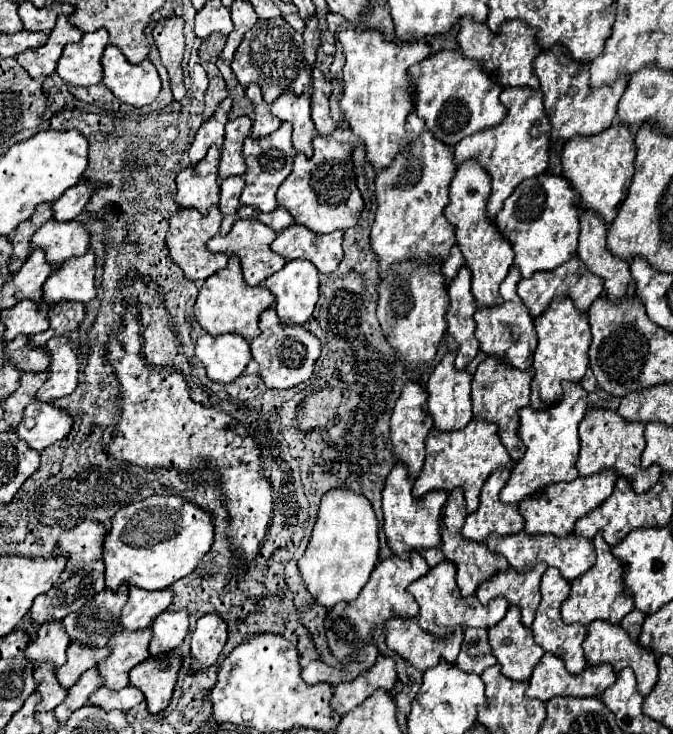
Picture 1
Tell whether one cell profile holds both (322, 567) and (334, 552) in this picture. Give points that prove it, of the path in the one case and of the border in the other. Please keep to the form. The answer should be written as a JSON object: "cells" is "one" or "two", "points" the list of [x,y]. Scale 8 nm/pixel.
{"cells":"one","points":[[327,560]]}

